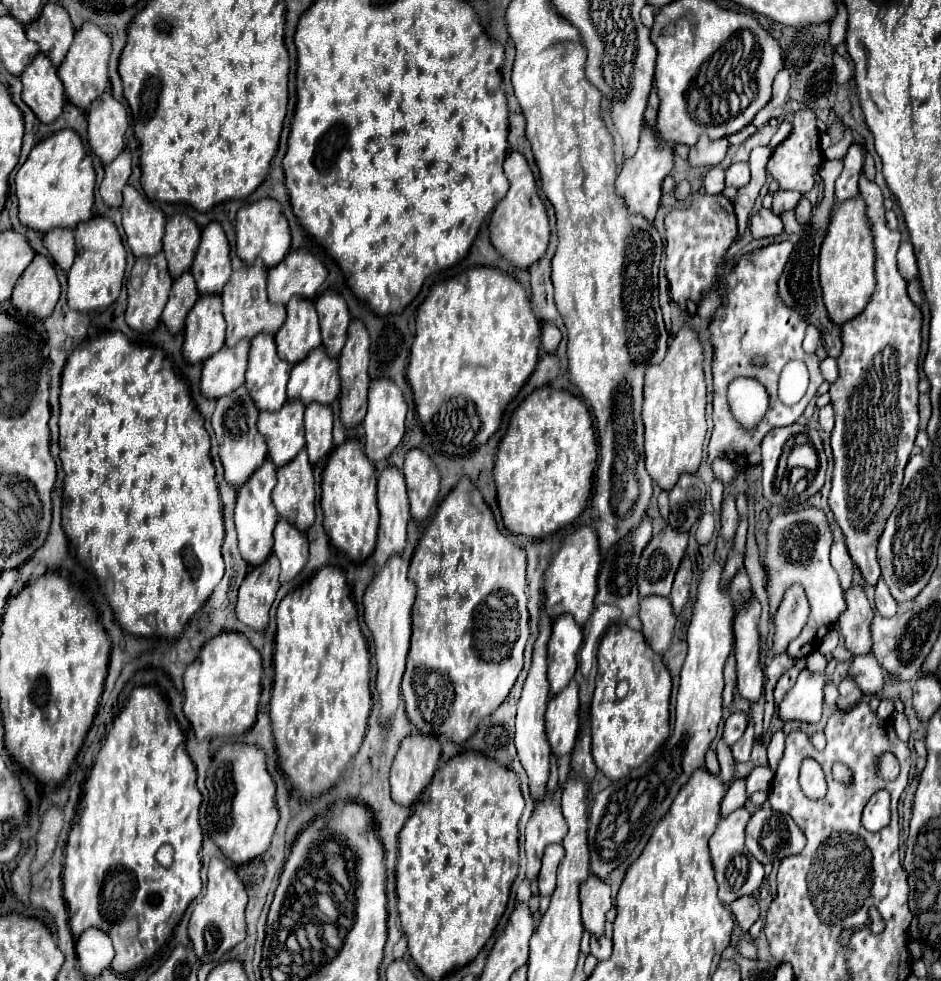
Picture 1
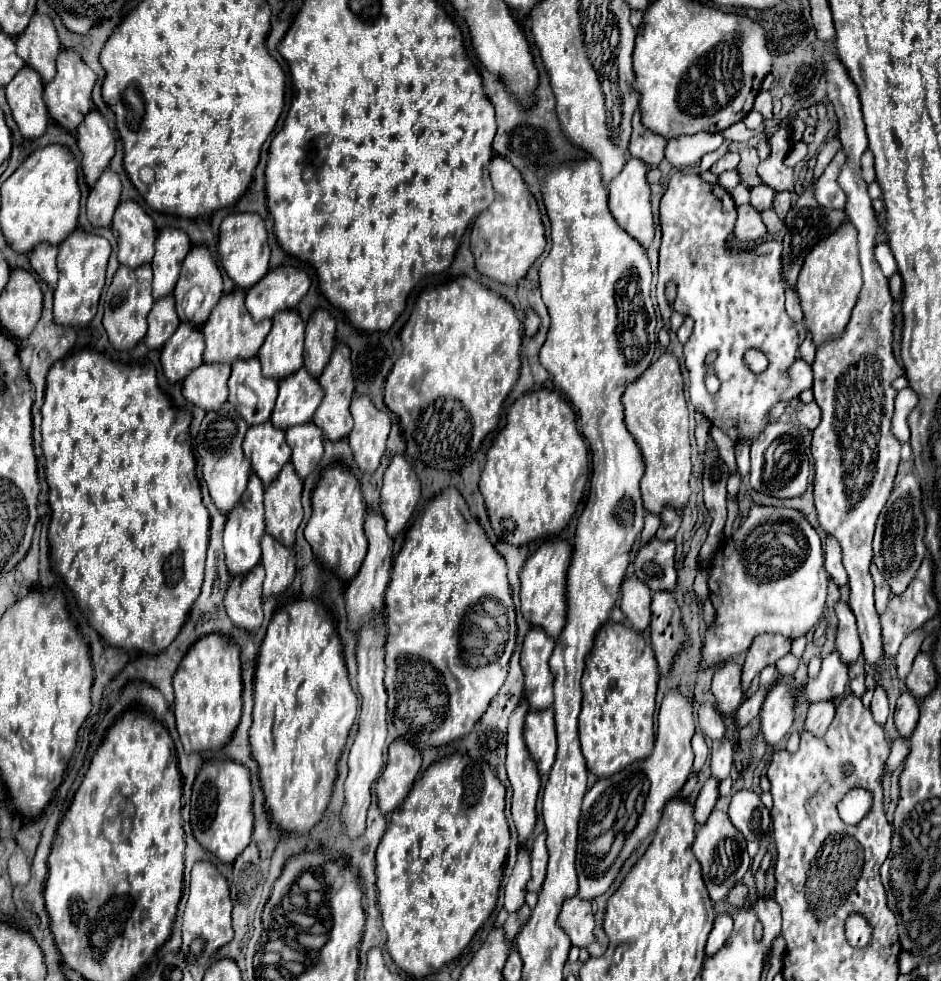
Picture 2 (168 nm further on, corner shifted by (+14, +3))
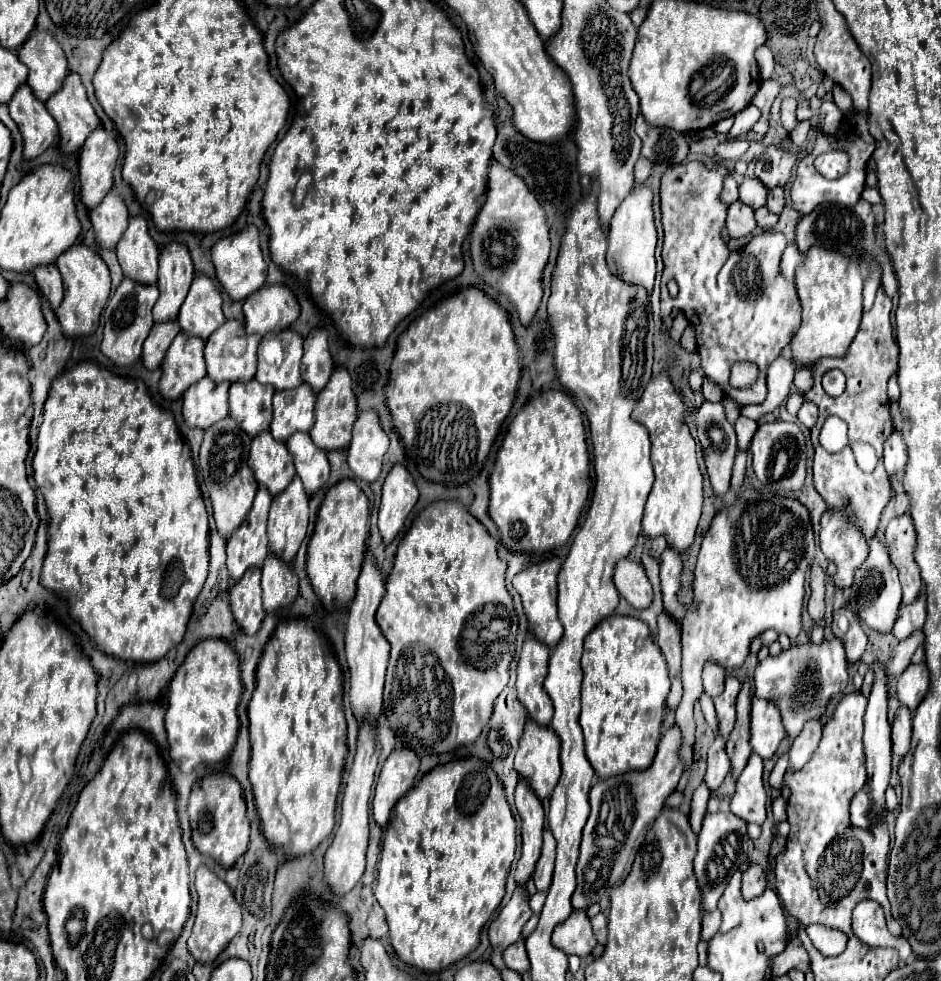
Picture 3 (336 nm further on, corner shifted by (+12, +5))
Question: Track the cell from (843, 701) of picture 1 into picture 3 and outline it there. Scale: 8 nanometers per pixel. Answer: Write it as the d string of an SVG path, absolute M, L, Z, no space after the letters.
M808 721L804 725L804 731L796 737L796 741L792 743L792 747L788 751L788 757L790 757L788 769L790 771L798 771L798 769L804 767L806 759L816 749L816 745L820 741L820 735L822 735L822 723L820 721Z

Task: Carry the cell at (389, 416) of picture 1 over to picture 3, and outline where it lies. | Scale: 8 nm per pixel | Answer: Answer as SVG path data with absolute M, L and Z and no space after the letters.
M362 411L354 423L352 443L348 447L348 465L356 477L374 483L382 471L382 459L388 449L388 435L382 431L374 411Z

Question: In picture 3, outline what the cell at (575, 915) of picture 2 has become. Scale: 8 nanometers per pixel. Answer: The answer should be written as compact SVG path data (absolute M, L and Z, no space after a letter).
M574 911L564 925L552 933L552 945L562 949L566 955L588 957L596 945L596 937L590 927L590 919L584 911Z

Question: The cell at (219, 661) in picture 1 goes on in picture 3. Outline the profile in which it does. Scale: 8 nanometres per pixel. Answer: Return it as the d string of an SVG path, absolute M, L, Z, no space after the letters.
M204 639L200 641L178 667L174 679L170 681L170 697L166 711L166 733L170 745L170 757L180 765L182 773L194 771L200 763L220 763L226 759L236 743L238 735L238 713L236 707L240 703L242 683L240 683L240 667L234 649L224 639Z

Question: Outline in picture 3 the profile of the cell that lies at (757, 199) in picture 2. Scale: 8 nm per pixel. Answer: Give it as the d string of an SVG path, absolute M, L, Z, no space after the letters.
M746 177L740 185L740 201L744 205L754 207L754 209L766 205L766 195L768 195L768 189L758 179L748 179Z

